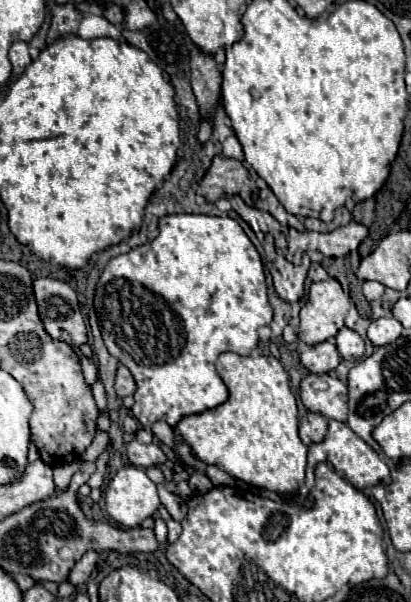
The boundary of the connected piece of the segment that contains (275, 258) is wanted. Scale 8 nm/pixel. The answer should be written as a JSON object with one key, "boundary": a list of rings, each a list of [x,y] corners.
{"boundary":[[[266,235],[264,239],[264,255],[268,261],[268,269],[276,287],[276,293],[280,299],[296,303],[304,295],[304,279],[308,273],[311,260],[304,254],[300,265],[288,263],[282,255],[276,253],[272,235]]]}

